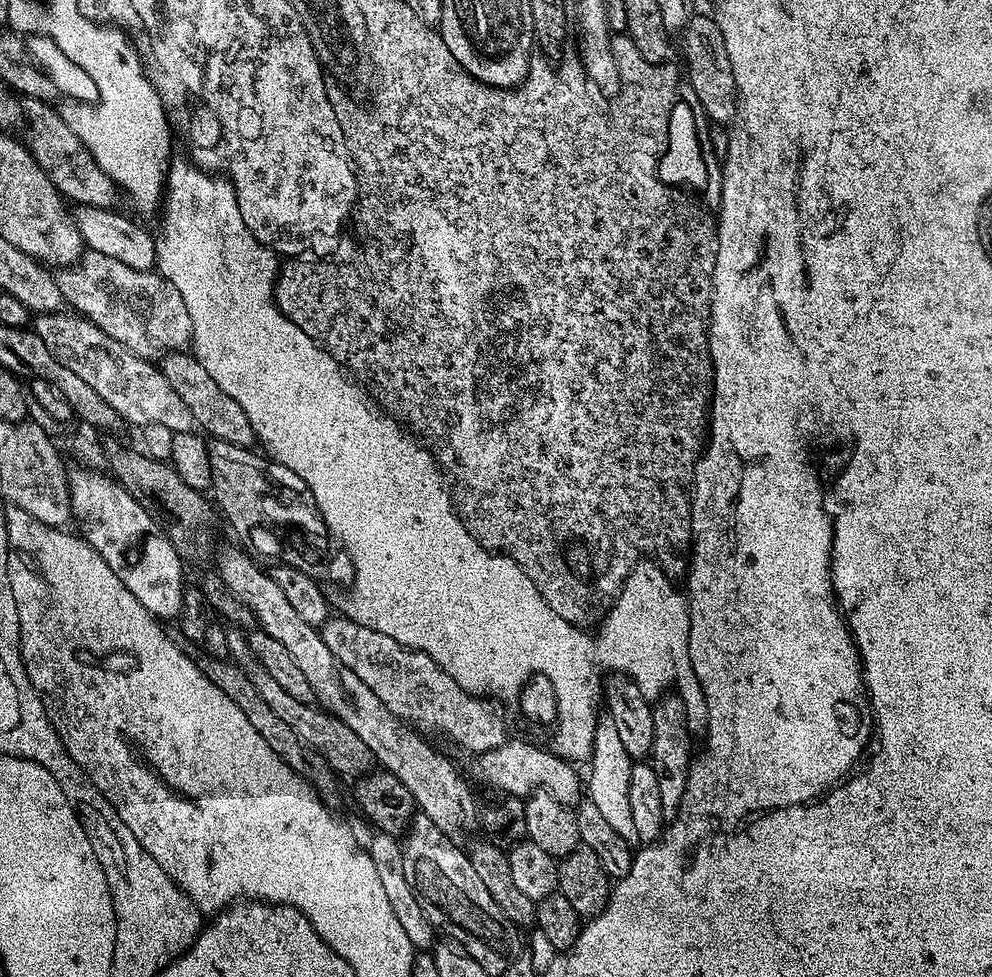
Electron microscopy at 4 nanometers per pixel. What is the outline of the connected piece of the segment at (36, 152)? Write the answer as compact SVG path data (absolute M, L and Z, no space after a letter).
M25 99L22 107L26 128L27 124L29 128L26 147L38 162L40 169L46 174L46 178L50 178L50 182L54 182L54 186L60 191L60 195L64 197L65 201L71 202L73 205L85 204L113 210L125 207L123 205L126 204L124 193L100 169L98 162L94 162L90 150L86 150L86 146L78 138L78 134L74 134L74 130L70 130L70 126L66 126L59 111L49 101Z

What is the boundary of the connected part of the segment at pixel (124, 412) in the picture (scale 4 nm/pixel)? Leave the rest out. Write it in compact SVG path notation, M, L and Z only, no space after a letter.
M68 310L45 312L34 320L34 331L42 342L46 342L46 350L79 374L81 378L98 390L98 395L119 414L125 425L136 424L140 428L153 425L165 425L174 433L193 431L196 419L190 414L190 406L178 398L174 386L166 382L163 371L153 361L144 360L134 355L122 342L114 342L110 334L98 330L89 320Z

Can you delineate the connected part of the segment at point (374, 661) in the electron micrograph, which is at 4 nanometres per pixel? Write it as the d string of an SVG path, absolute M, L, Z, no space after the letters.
M343 614L335 616L325 620L319 629L322 642L378 694L390 714L417 730L437 732L450 743L476 752L472 754L483 754L504 744L504 716L491 699L472 696L462 690L462 686L426 654L404 648L394 642L394 638L386 638L386 634L378 634Z

